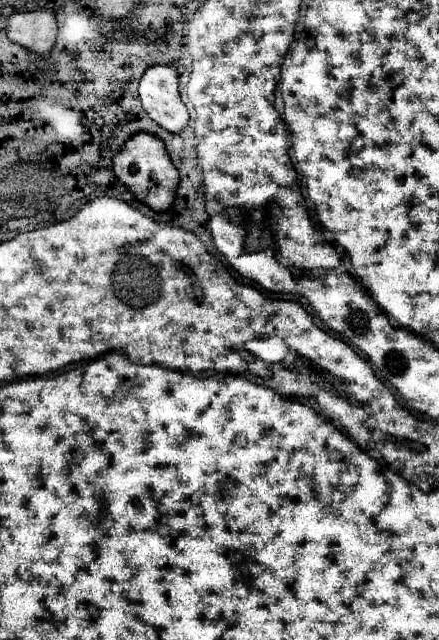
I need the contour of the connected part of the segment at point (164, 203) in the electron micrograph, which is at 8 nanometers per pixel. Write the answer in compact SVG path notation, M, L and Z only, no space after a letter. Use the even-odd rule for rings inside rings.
M137 133L133 135L123 149L115 155L113 159L113 171L117 175L117 179L141 201L145 203L149 209L153 209L155 213L165 213L171 209L175 195L177 195L177 187L179 187L179 173L173 167L163 141L155 139L153 135L147 133Z

